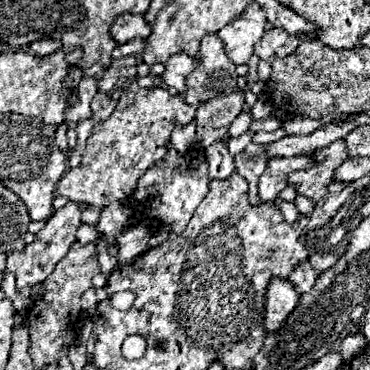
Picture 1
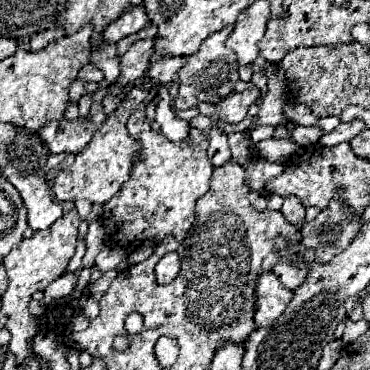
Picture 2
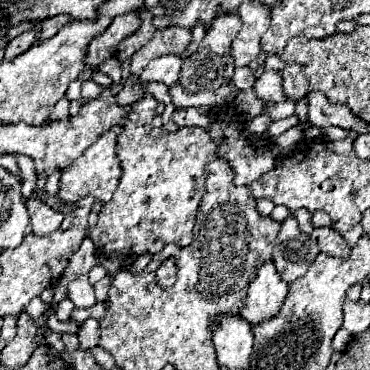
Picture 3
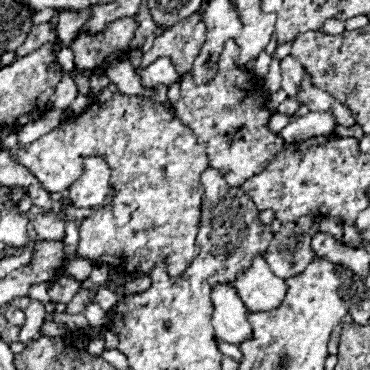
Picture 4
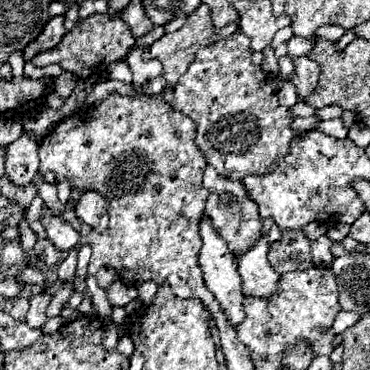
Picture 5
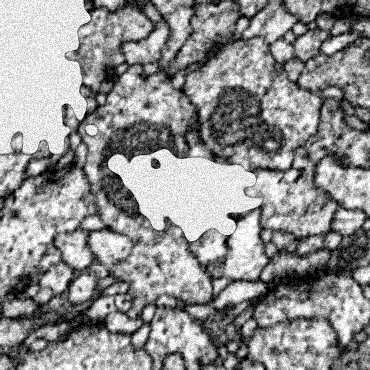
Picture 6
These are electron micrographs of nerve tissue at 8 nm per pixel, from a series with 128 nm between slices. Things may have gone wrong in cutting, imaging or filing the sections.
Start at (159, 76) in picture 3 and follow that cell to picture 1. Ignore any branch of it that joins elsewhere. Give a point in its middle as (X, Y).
(179, 66)

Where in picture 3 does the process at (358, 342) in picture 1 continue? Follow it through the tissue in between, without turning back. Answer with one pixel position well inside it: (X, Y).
(359, 316)

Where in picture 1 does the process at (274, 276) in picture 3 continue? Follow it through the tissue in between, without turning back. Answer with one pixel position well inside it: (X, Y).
(281, 297)

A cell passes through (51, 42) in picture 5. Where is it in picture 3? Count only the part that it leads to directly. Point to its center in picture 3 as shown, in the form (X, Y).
(23, 43)

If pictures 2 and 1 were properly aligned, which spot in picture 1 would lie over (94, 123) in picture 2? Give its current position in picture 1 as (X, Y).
(96, 121)

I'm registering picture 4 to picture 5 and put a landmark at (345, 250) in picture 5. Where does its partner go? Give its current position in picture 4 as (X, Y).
(342, 250)

